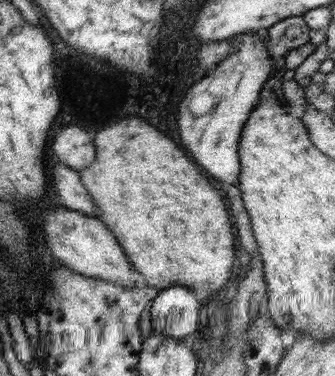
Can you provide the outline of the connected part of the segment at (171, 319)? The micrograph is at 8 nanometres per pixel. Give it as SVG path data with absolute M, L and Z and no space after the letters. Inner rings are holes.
M171 286L159 290L150 303L151 330L155 334L171 336L176 340L190 339L198 320L199 293L186 286Z

